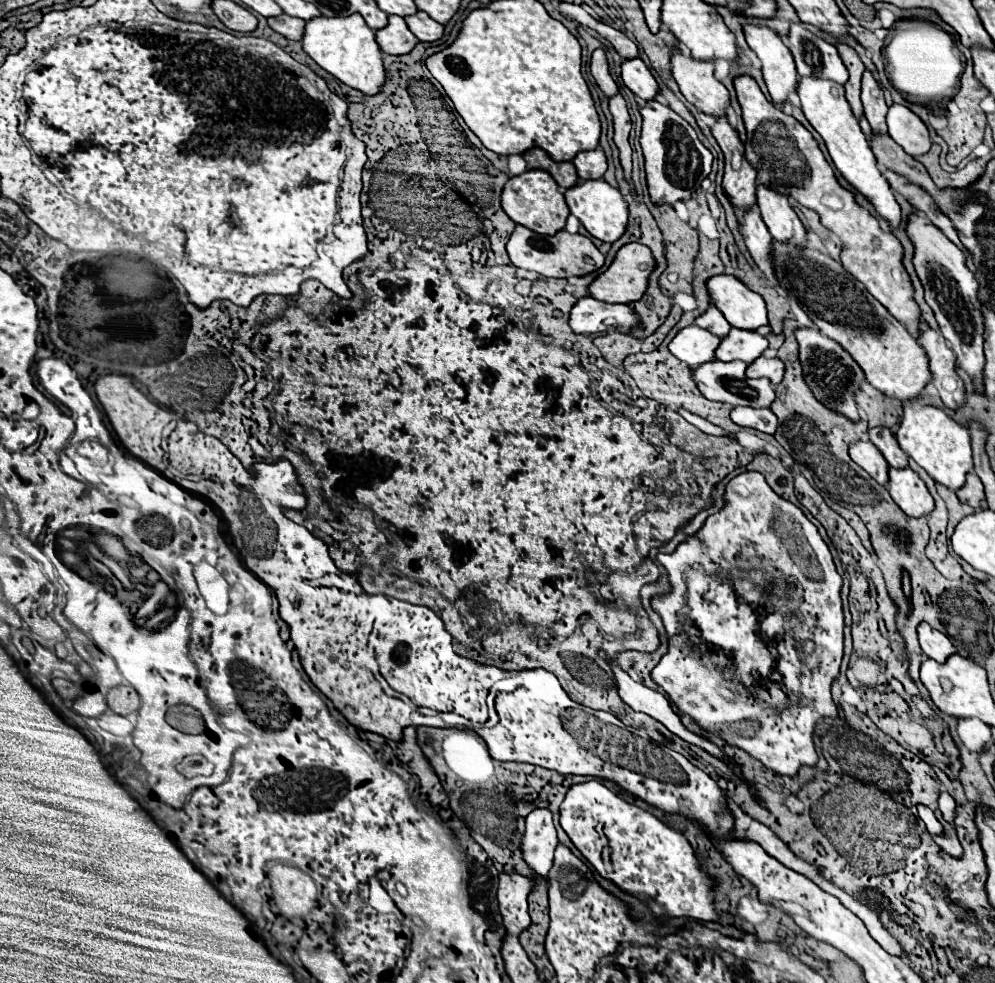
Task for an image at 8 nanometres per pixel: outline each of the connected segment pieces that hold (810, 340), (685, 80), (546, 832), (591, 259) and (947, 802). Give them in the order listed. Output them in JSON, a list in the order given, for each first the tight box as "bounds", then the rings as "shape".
[{"bounds":[796,327,864,421],"shape":[[[816,327],[796,331],[796,339],[800,343],[800,363],[804,369],[804,379],[810,385],[814,397],[820,399],[826,407],[856,421],[858,409],[856,409],[856,401],[854,401],[854,393],[856,393],[860,381],[864,381],[864,373],[858,367],[858,363],[852,361],[852,357],[836,341],[822,335]]]},{"bounds":[670,47,730,115],"shape":[[[672,47],[670,63],[672,75],[686,101],[696,105],[706,115],[724,115],[724,107],[730,105],[730,97],[726,87],[714,77],[712,61],[698,61],[684,55],[680,47]]]},{"bounds":[520,809,558,881],"shape":[[[534,809],[526,817],[526,831],[520,843],[522,859],[532,871],[534,879],[548,881],[548,871],[552,867],[556,845],[558,839],[552,823],[552,813],[548,809]]]},{"bounds":[506,225,606,279],"shape":[[[516,225],[506,249],[508,249],[512,265],[516,265],[520,269],[536,271],[538,275],[552,277],[552,279],[582,277],[582,275],[598,271],[606,261],[606,257],[594,247],[594,243],[580,233],[570,235],[568,231],[558,231],[552,237],[544,237],[544,235],[536,235],[534,231],[530,231],[522,225]]]},{"bounds":[938,791,956,823],"shape":[[[940,791],[940,795],[938,795],[938,805],[940,805],[940,811],[942,811],[942,815],[946,817],[946,821],[952,823],[952,819],[954,819],[954,807],[956,807],[954,799],[952,799],[946,791]]]}]

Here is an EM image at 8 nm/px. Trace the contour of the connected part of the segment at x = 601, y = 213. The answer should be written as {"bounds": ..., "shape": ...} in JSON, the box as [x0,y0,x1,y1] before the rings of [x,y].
{"bounds":[566,179,628,243],"shape":[[[598,179],[598,181],[580,181],[578,185],[570,187],[566,193],[566,203],[572,215],[578,217],[578,221],[586,227],[586,231],[604,241],[604,243],[614,243],[618,241],[626,229],[628,229],[628,203],[624,201],[624,197],[620,195],[618,189],[610,187],[606,181]]]}

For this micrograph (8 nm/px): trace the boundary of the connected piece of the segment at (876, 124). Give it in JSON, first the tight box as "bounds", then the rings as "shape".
{"bounds":[862,69,886,133],"shape":[[[866,69],[864,79],[862,79],[862,105],[866,111],[866,119],[872,129],[878,133],[886,133],[886,103],[884,103],[884,93],[872,73]]]}

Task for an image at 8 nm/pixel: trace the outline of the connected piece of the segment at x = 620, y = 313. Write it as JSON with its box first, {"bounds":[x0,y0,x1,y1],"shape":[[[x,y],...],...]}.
{"bounds":[570,297,640,335],"shape":[[[594,297],[580,299],[570,313],[570,327],[574,333],[596,335],[614,329],[626,329],[630,335],[640,325],[640,317],[628,305],[602,303]]]}

